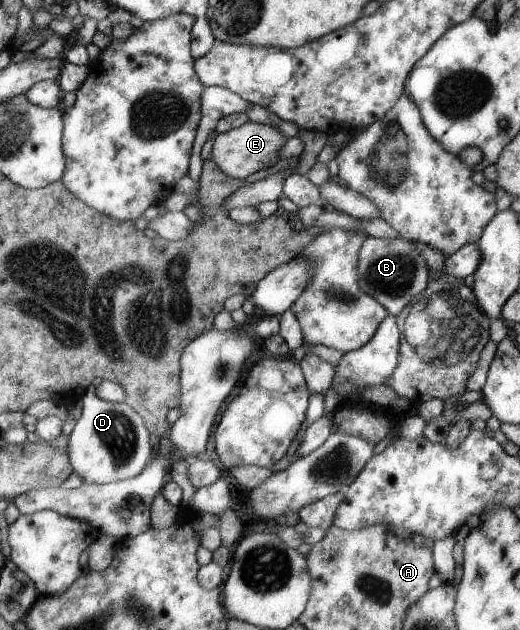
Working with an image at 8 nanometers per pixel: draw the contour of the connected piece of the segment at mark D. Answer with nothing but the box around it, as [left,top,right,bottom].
[70,389,153,484]

